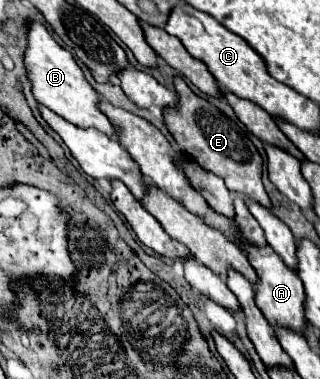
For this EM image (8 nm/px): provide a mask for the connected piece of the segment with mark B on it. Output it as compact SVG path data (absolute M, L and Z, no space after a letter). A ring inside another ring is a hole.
M31 23L29 47L25 51L25 65L29 71L29 79L33 83L33 95L41 105L49 107L53 113L61 115L63 119L67 119L77 127L93 127L109 137L117 133L109 117L103 115L103 111L99 111L101 95L89 85L75 57L67 49L63 49L41 23Z

